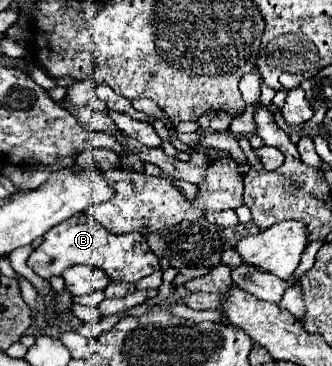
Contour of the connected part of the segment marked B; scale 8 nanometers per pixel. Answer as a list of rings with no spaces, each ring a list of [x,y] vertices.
[[[72,216],[60,222],[56,228],[48,230],[48,234],[44,234],[44,242],[30,254],[26,264],[46,280],[50,280],[52,276],[60,276],[66,268],[76,264],[98,266],[114,282],[136,282],[160,270],[156,254],[150,250],[146,238],[140,232],[128,232],[118,236],[100,226],[92,216]]]

